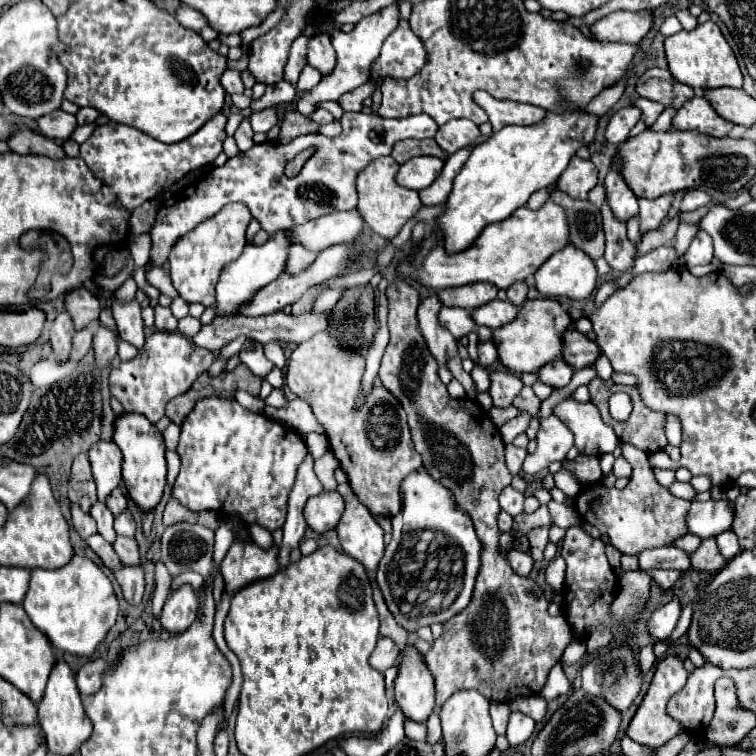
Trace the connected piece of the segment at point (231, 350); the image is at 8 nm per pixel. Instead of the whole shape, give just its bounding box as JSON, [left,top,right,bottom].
[219,336,247,359]

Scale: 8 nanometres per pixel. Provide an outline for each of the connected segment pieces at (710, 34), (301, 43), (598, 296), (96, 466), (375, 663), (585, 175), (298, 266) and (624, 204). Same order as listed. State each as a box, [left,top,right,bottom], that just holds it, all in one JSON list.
[[665,23,743,89],[285,35,311,85],[595,281,615,307],[89,441,123,501],[369,637,399,673],[555,155,597,199],[287,245,315,273],[605,169,637,221]]

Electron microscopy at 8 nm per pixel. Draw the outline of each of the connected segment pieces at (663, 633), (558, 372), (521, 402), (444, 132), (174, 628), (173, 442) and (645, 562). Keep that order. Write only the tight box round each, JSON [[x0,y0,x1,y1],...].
[[649,597,681,641],[537,359,573,387],[512,385,541,418],[435,119,481,155],[159,585,197,633],[163,423,179,449],[637,545,691,571]]

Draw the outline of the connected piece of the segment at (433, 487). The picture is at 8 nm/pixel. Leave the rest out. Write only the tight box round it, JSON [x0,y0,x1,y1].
[377,467,481,633]

